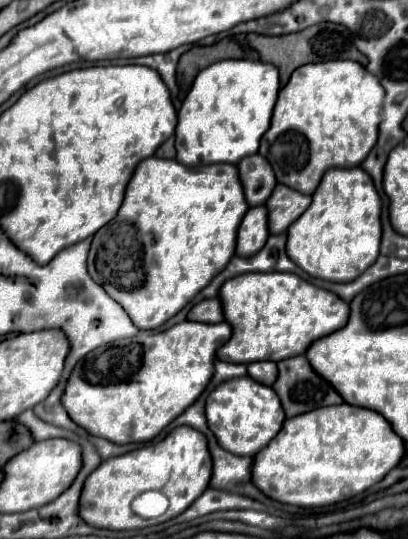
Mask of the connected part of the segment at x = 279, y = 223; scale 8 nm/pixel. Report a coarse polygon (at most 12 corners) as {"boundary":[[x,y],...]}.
{"boundary":[[279,183],[265,205],[271,235],[307,211],[311,197]]}

